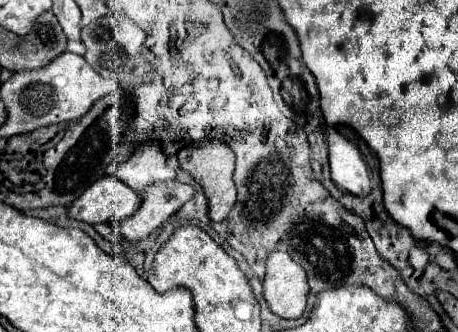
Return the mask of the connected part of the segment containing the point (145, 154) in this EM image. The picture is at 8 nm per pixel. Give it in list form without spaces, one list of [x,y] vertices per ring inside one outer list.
[[[141,143],[133,155],[119,165],[119,179],[123,179],[135,193],[157,181],[171,181],[175,171],[167,167],[167,157],[157,143]]]

